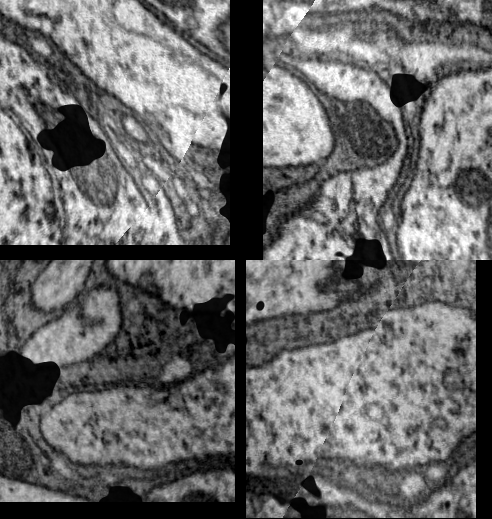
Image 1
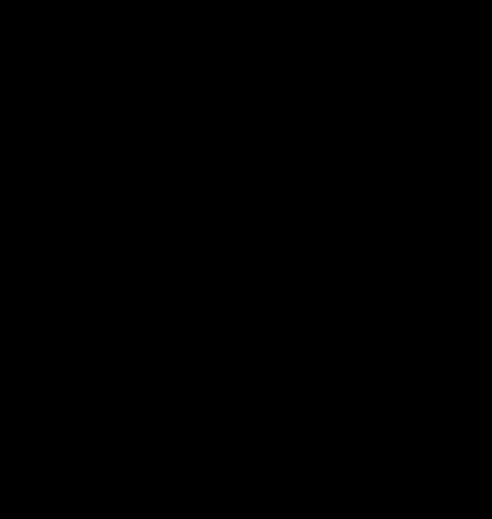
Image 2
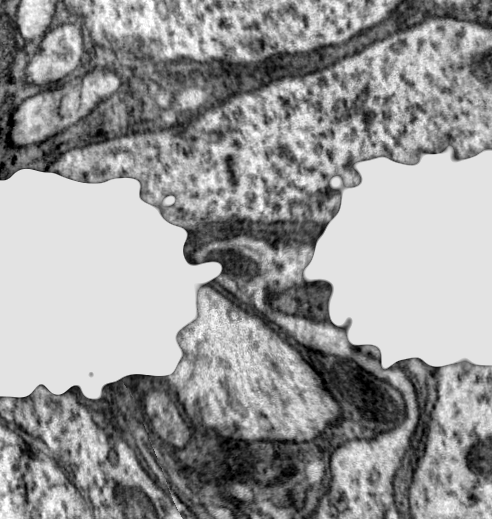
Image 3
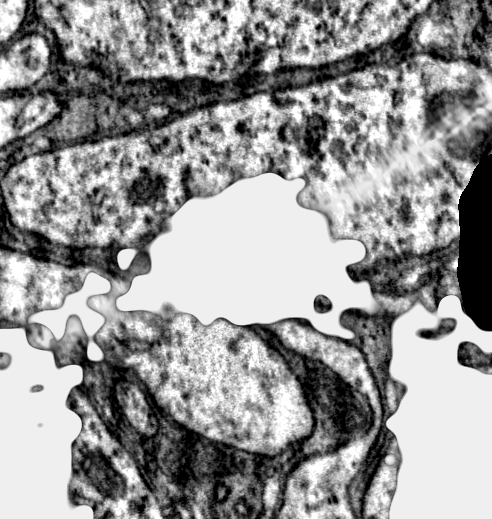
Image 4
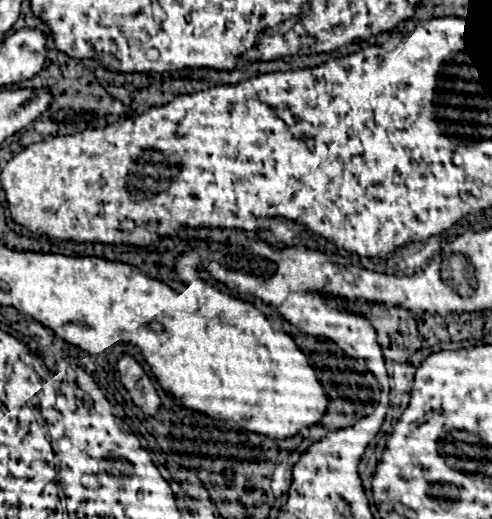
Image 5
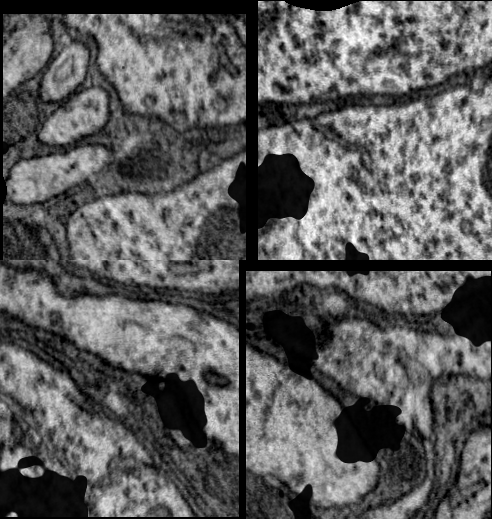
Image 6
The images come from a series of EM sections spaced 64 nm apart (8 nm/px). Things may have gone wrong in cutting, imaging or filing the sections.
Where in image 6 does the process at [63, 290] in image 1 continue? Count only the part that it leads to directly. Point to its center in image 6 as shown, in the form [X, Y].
[82, 115]

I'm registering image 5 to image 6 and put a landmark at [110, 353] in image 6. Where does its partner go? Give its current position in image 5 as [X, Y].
[54, 318]

